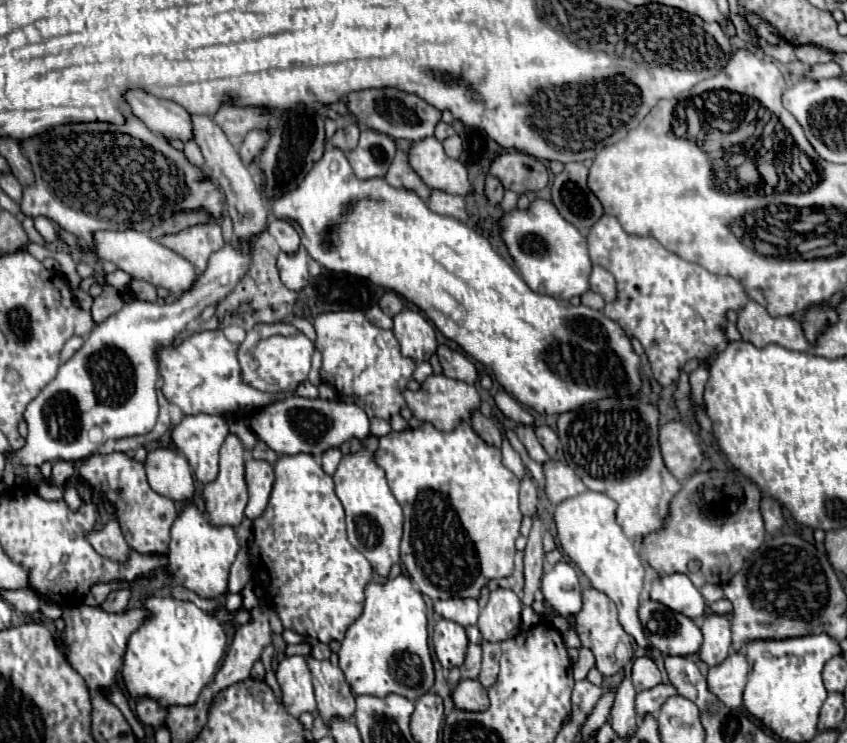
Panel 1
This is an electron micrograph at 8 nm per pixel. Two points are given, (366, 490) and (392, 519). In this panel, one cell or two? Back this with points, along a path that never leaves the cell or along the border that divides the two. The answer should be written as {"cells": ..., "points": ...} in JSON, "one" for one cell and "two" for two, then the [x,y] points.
{"cells":"one","points":[[383,502]]}

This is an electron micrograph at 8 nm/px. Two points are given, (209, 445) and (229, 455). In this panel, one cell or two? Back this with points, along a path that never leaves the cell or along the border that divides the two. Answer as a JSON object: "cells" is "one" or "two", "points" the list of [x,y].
{"cells":"two","points":[[205,484],[213,482],[218,477],[219,453],[222,444],[224,443],[224,440],[226,440],[226,436],[228,436],[229,433]]}

